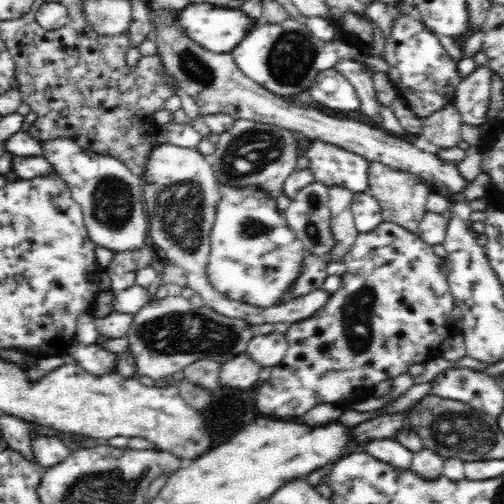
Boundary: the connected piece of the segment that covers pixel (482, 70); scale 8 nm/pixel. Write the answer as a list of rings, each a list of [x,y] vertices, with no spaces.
[[[477,66],[473,73],[458,84],[452,102],[460,111],[462,122],[480,127],[488,121],[492,72],[489,66]]]

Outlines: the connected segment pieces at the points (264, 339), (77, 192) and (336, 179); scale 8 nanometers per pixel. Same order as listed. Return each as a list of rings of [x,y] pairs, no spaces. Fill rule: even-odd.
[[[278,331],[272,334],[258,334],[248,342],[247,353],[260,364],[260,368],[273,367],[280,364],[288,350],[285,334]]]
[[[68,137],[41,141],[41,154],[70,187],[72,198],[81,206],[83,221],[90,240],[98,247],[114,251],[131,251],[144,245],[150,245],[148,216],[144,214],[144,192],[142,192],[142,176],[133,173],[126,164],[113,156],[104,156],[84,150],[79,143]]]
[[[300,137],[302,154],[310,161],[309,169],[316,182],[342,186],[354,193],[369,189],[369,160],[335,144]]]

